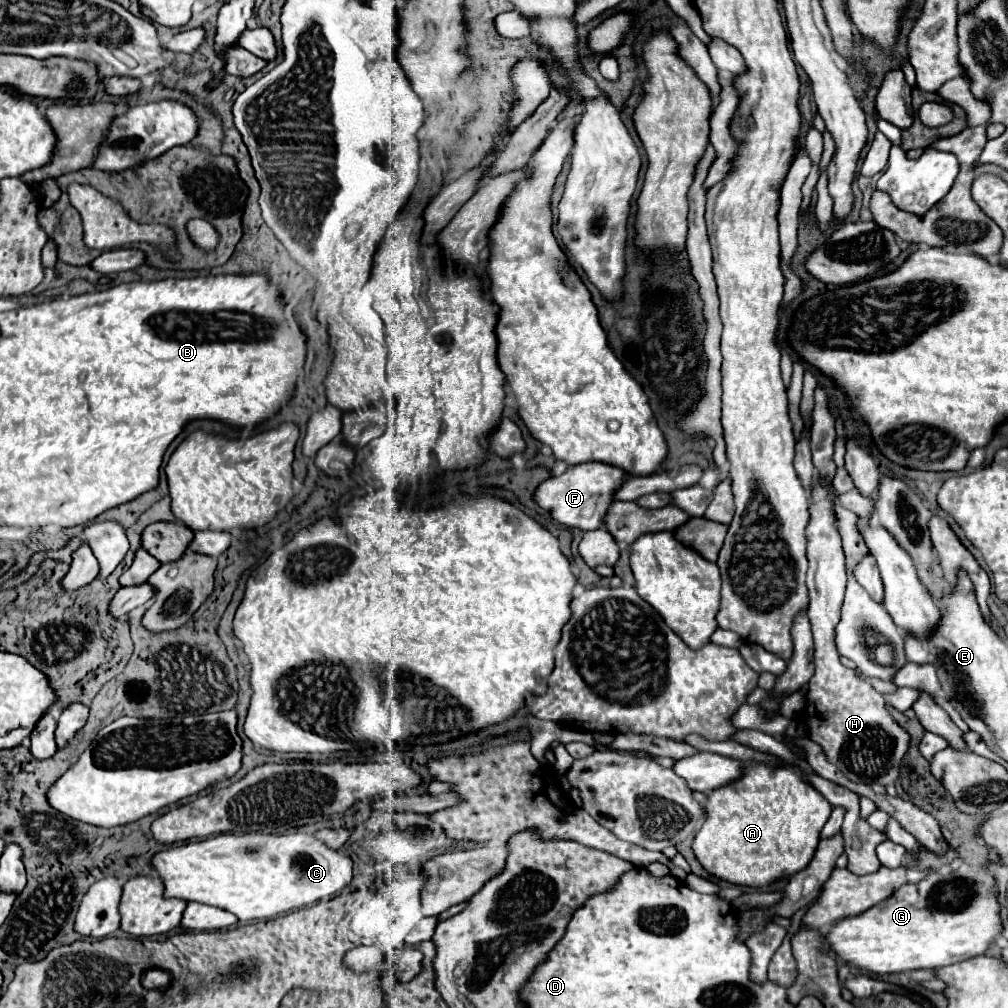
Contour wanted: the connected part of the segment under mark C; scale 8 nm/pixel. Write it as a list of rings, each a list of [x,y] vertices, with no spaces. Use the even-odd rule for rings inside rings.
[[[218,834],[200,842],[174,846],[154,856],[152,860],[158,876],[164,880],[168,898],[182,898],[188,902],[202,902],[224,908],[240,918],[240,922],[270,920],[288,912],[306,908],[344,890],[354,880],[354,862],[344,854],[330,850],[312,834]]]

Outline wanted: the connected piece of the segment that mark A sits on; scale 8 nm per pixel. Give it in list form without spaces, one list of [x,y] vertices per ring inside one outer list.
[[[746,764],[744,776],[738,782],[716,788],[710,794],[706,804],[706,820],[696,834],[692,848],[698,862],[714,878],[738,886],[764,888],[780,878],[794,876],[808,866],[820,842],[820,830],[826,824],[830,812],[832,806],[826,802],[826,798],[818,794],[794,766],[770,768],[760,764]]]

